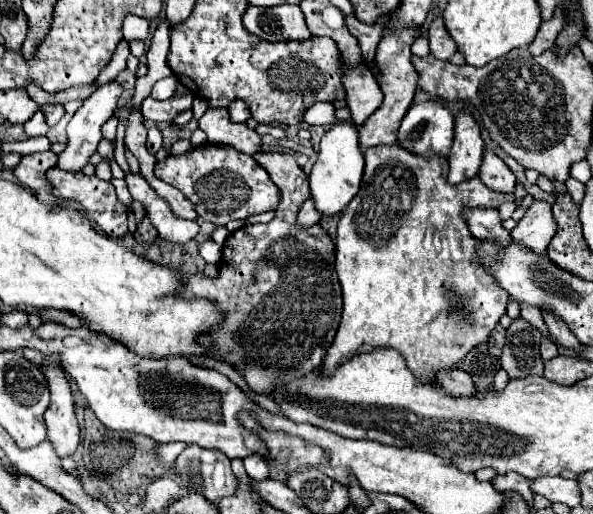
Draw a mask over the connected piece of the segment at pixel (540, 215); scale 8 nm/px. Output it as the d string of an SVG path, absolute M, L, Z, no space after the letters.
M535 199L511 231L511 243L525 247L539 257L545 257L547 245L551 243L555 233L557 223L553 219L551 205L543 199Z

